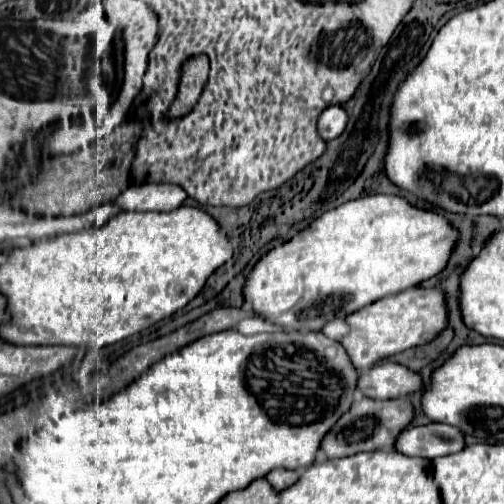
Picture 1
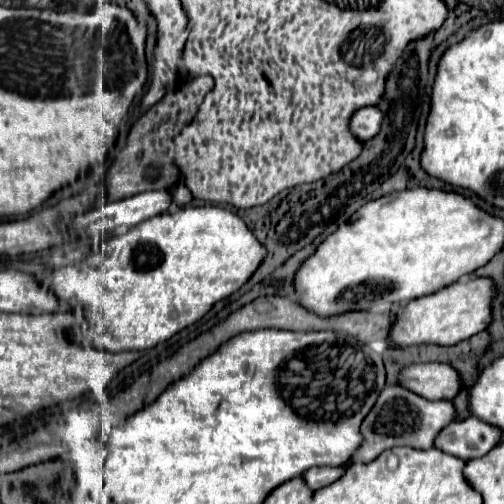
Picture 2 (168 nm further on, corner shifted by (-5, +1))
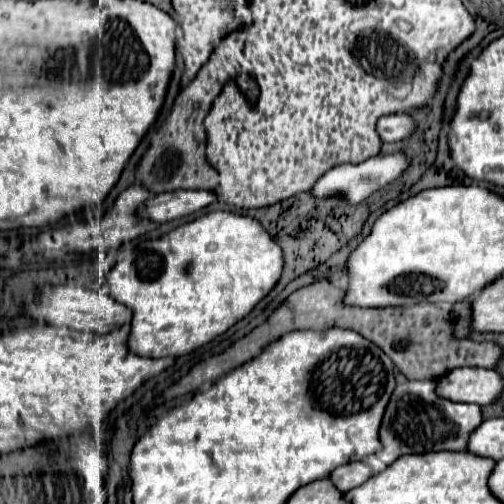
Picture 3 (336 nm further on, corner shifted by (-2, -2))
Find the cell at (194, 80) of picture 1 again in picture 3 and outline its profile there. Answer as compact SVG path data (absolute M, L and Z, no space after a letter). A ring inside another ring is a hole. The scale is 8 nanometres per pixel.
M231 33L219 43L209 63L201 67L197 77L181 91L179 99L175 99L169 115L159 125L157 135L151 137L151 145L137 169L137 177L141 185L145 185L149 191L165 193L165 191L179 191L179 189L215 189L217 187L217 173L205 159L205 143L197 139L197 125L203 123L205 115L209 113L209 107L223 91L223 85L229 81L231 61L235 59L237 63L237 57L243 53L243 43L237 35L239 33Z

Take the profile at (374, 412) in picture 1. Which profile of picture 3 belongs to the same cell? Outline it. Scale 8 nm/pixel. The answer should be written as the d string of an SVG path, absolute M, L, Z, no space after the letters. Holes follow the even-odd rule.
M407 381L397 385L391 401L387 405L383 423L381 423L381 443L383 449L377 457L391 465L401 455L421 455L431 451L465 451L467 439L483 421L479 405L453 403L445 397L439 397L435 391L435 381Z

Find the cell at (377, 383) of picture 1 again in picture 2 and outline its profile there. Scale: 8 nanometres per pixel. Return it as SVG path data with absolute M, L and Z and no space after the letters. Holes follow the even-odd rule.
M410 364L398 372L398 384L428 400L454 398L460 390L460 378L448 364Z

